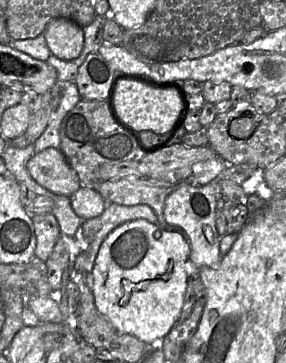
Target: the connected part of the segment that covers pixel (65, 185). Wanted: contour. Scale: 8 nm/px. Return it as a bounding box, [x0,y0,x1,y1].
[27,148,81,197]

